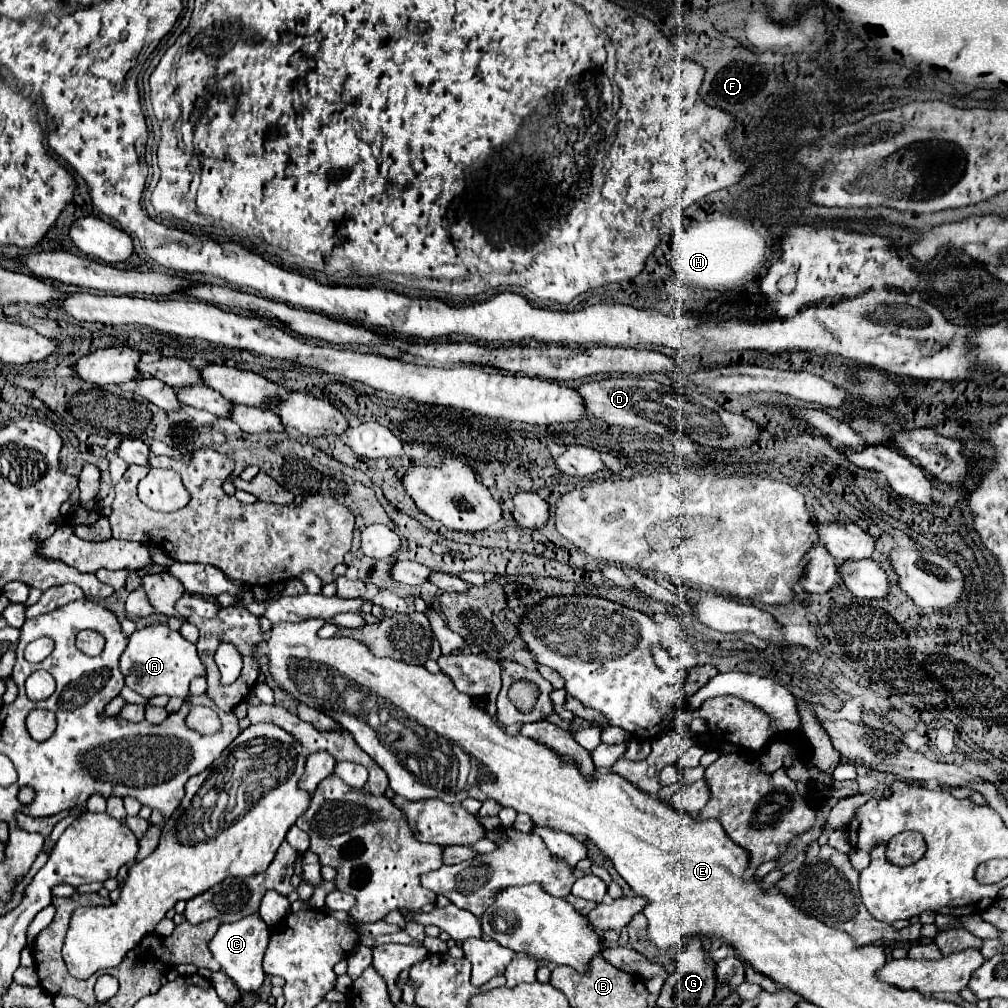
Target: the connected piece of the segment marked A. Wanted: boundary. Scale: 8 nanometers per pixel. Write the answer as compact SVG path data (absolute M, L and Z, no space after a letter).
M148 625L134 631L126 651L120 657L120 669L124 673L126 685L148 699L156 695L186 699L190 695L190 683L196 677L206 675L206 667L202 667L196 645L186 641L178 631L172 631L168 625Z

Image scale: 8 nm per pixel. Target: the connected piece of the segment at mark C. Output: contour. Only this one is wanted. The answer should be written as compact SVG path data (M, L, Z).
M258 913L248 915L236 923L222 923L210 941L210 953L212 957L220 963L222 971L238 985L242 993L256 993L262 983L264 983L264 969L262 969L262 959L266 953L270 929L268 925L260 919Z

